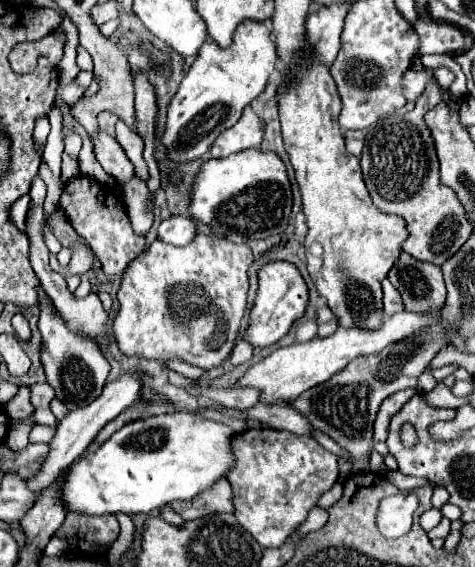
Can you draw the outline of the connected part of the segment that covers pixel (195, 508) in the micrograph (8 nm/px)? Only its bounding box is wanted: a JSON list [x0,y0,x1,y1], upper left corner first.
[170,478,234,520]

